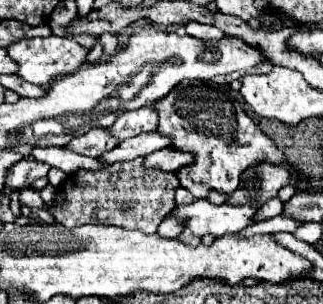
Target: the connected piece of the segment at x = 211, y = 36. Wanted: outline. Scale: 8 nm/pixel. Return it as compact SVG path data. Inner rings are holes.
M186 24L186 34L194 36L194 38L200 38L200 40L220 40L224 36L222 30L214 28L214 26L208 26L208 24Z

